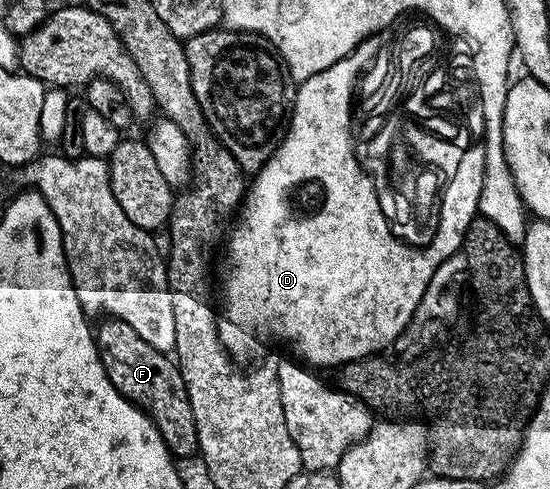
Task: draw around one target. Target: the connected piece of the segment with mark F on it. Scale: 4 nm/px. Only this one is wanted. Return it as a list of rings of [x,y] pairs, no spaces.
[[[119,318],[100,322],[103,323],[97,326],[99,359],[103,361],[113,388],[151,417],[151,422],[157,432],[161,432],[168,450],[176,459],[196,457],[199,454],[197,424],[193,420],[193,408],[189,404],[178,363],[170,355],[158,352],[153,344],[145,344],[145,340],[141,340],[127,322]]]

